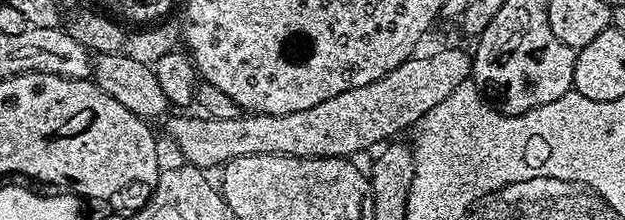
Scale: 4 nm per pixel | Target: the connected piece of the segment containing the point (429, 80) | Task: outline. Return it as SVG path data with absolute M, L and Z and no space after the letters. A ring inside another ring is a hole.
M440 49L437 53L420 56L409 57L394 67L394 71L382 75L382 79L366 83L366 87L347 89L342 95L334 95L334 99L326 99L326 103L318 103L318 107L306 107L306 111L290 111L290 115L245 112L234 119L169 116L163 122L164 129L180 148L184 156L181 158L205 171L250 155L352 159L357 156L355 153L371 145L380 147L399 138L396 136L403 129L411 130L442 99L446 99L450 91L471 78L472 53L469 50Z

